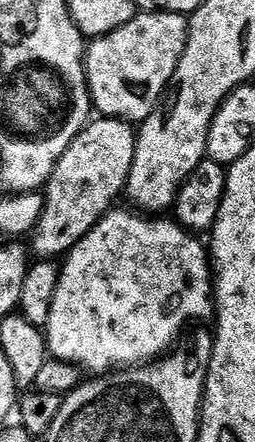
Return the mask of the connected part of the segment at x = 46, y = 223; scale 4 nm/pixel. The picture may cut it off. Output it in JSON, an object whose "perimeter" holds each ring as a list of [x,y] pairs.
{"perimeter":[[[102,116],[87,125],[61,156],[46,183],[41,218],[30,236],[30,250],[37,259],[63,257],[113,209],[116,198],[125,193],[135,154],[136,132],[127,121]]]}

